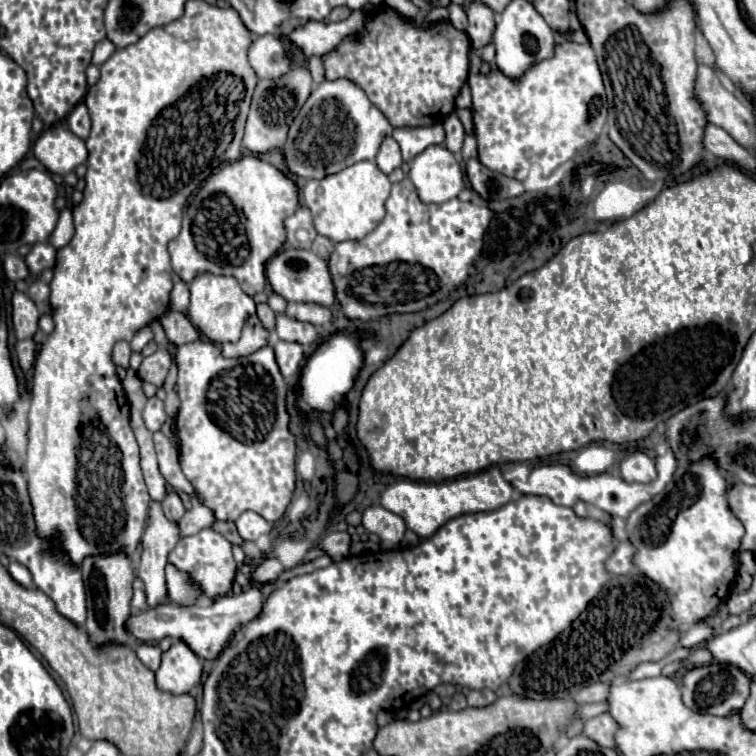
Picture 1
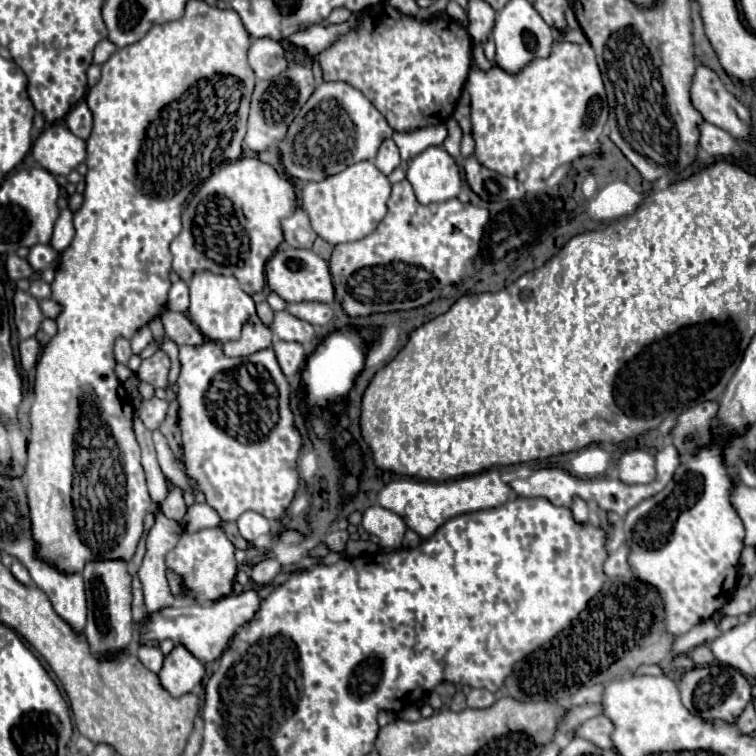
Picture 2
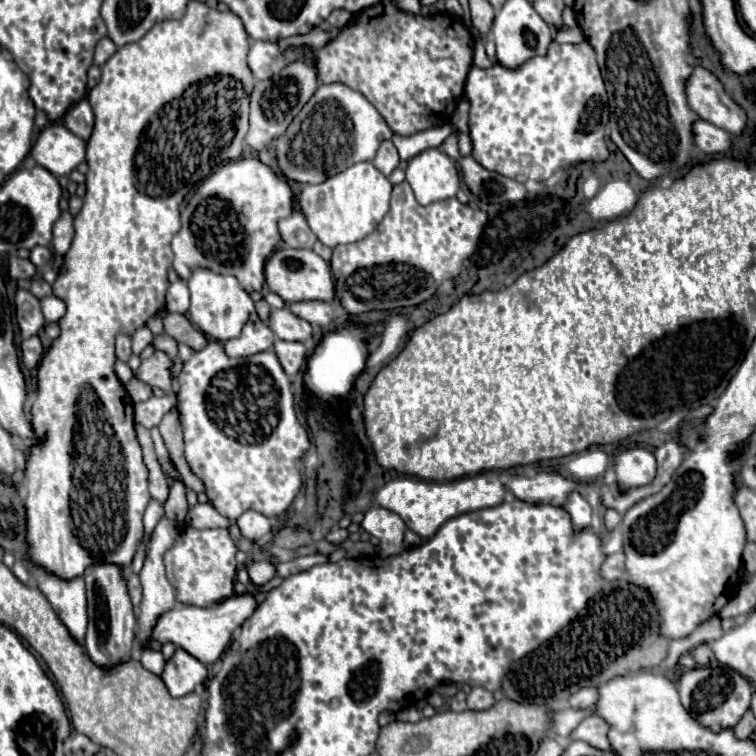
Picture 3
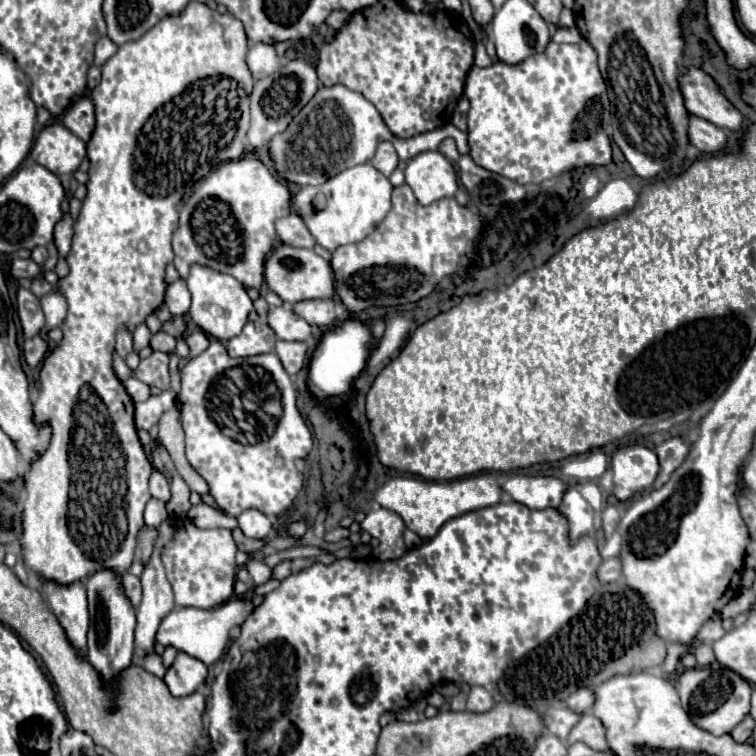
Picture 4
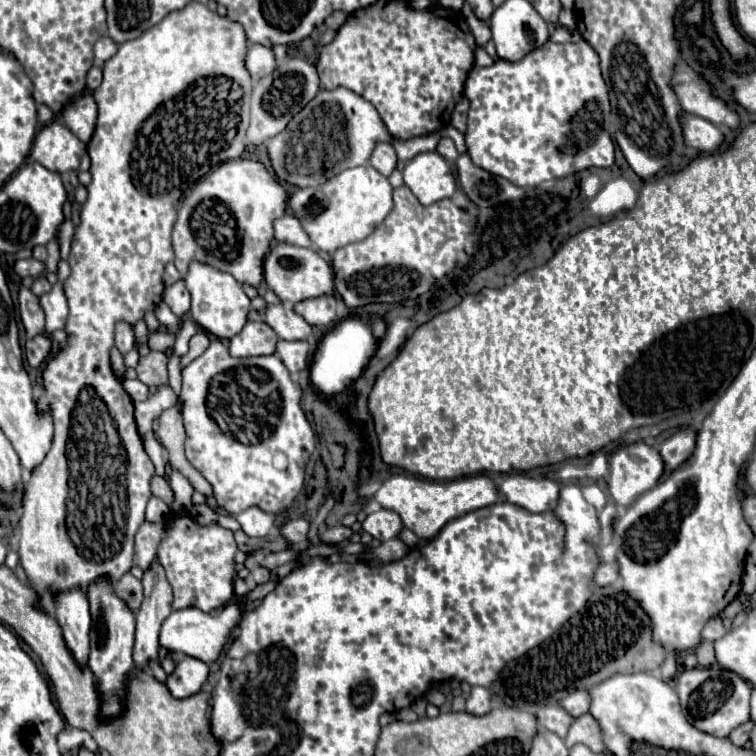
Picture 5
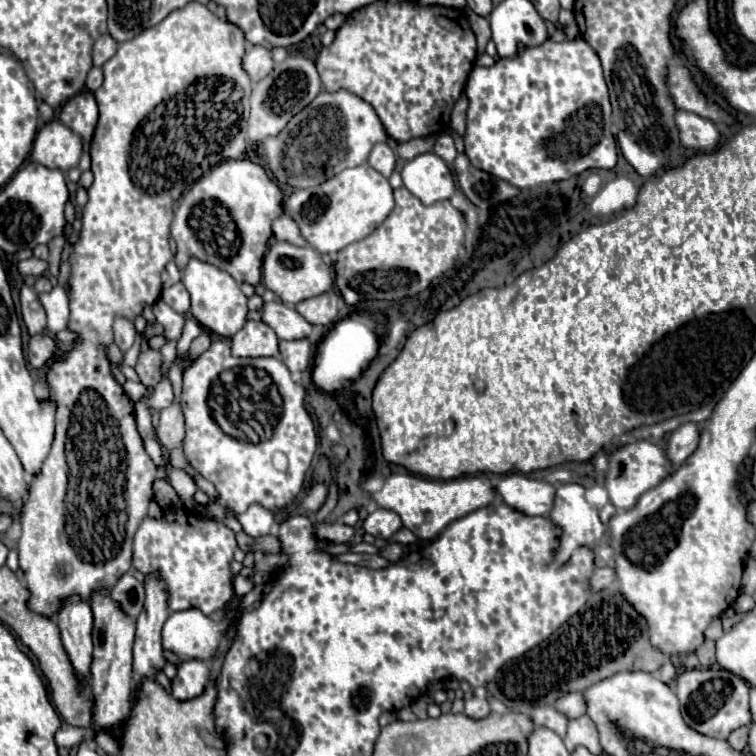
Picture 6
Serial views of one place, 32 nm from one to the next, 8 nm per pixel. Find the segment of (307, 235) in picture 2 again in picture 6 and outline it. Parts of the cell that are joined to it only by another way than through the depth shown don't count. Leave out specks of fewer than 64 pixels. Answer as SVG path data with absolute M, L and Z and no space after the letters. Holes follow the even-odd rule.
M282 214L278 220L274 220L272 228L274 228L276 240L284 240L296 246L308 246L304 236L300 236L300 228L296 228L296 222L288 214Z

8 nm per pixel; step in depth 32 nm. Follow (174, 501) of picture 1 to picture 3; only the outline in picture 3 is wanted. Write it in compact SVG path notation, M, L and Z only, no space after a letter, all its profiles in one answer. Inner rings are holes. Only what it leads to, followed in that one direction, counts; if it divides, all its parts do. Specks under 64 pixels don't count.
M172 482L170 496L164 502L164 512L166 512L166 518L172 518L180 524L184 522L188 512L188 502L186 502L186 486L182 482Z

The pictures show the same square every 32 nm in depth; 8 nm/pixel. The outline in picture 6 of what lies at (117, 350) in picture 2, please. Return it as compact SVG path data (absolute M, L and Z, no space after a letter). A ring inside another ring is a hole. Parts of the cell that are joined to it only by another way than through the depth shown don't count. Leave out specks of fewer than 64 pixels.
M116 318L116 322L114 322L114 342L118 344L118 348L122 352L126 352L134 344L134 338L136 338L134 324L126 318Z

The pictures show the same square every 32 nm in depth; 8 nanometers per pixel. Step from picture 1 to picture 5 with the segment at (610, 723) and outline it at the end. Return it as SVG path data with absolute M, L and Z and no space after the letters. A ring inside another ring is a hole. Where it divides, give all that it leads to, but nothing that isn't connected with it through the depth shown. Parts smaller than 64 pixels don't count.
M584 714L580 716L572 726L570 732L566 736L566 746L572 748L574 744L586 744L592 752L606 752L604 742L602 742L602 732L600 726L596 724L592 714Z

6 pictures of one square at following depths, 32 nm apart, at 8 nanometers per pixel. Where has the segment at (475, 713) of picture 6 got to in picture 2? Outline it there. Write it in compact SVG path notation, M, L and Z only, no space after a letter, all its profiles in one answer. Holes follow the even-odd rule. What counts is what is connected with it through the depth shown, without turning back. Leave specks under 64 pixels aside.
M474 688L468 694L468 706L470 708L488 708L496 702L496 696L490 690L484 688Z

